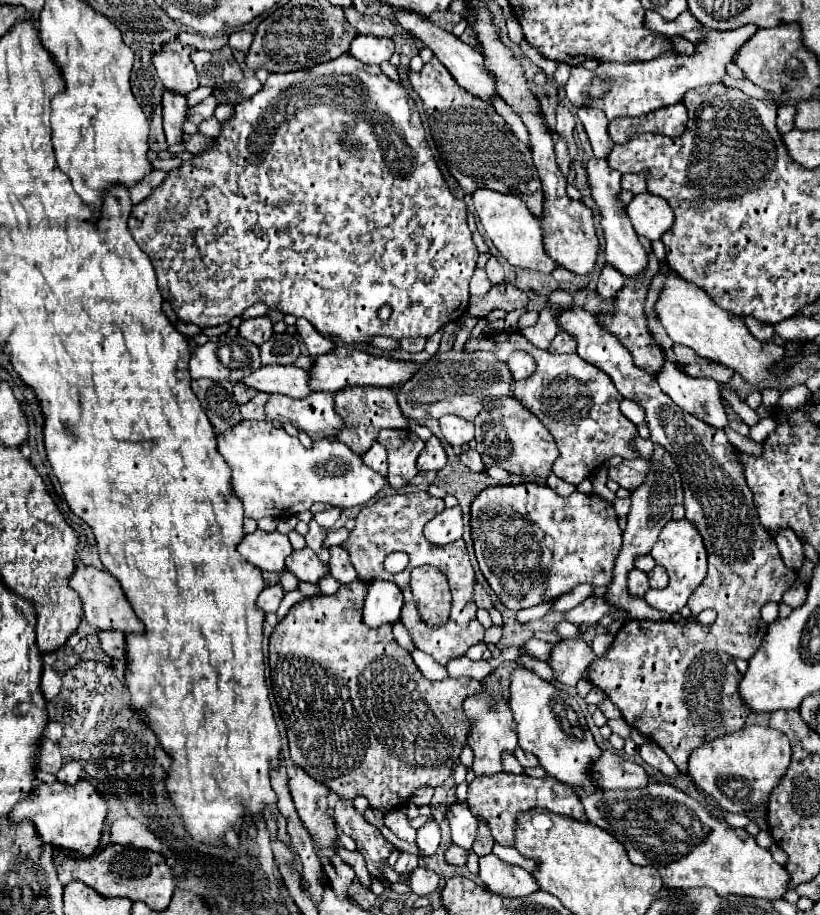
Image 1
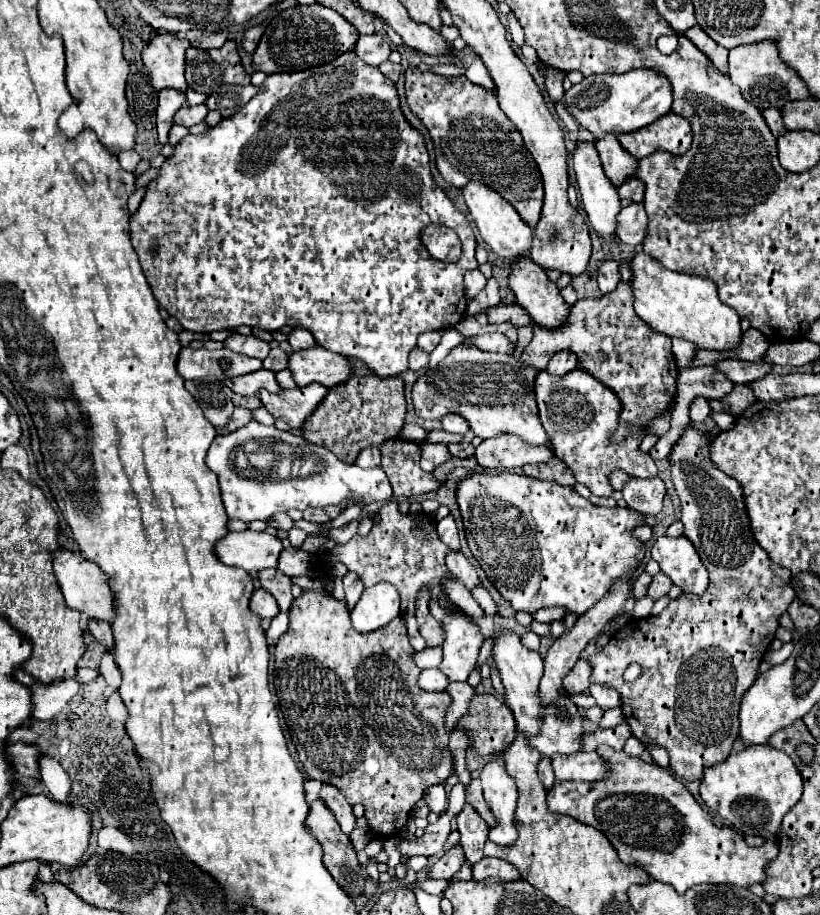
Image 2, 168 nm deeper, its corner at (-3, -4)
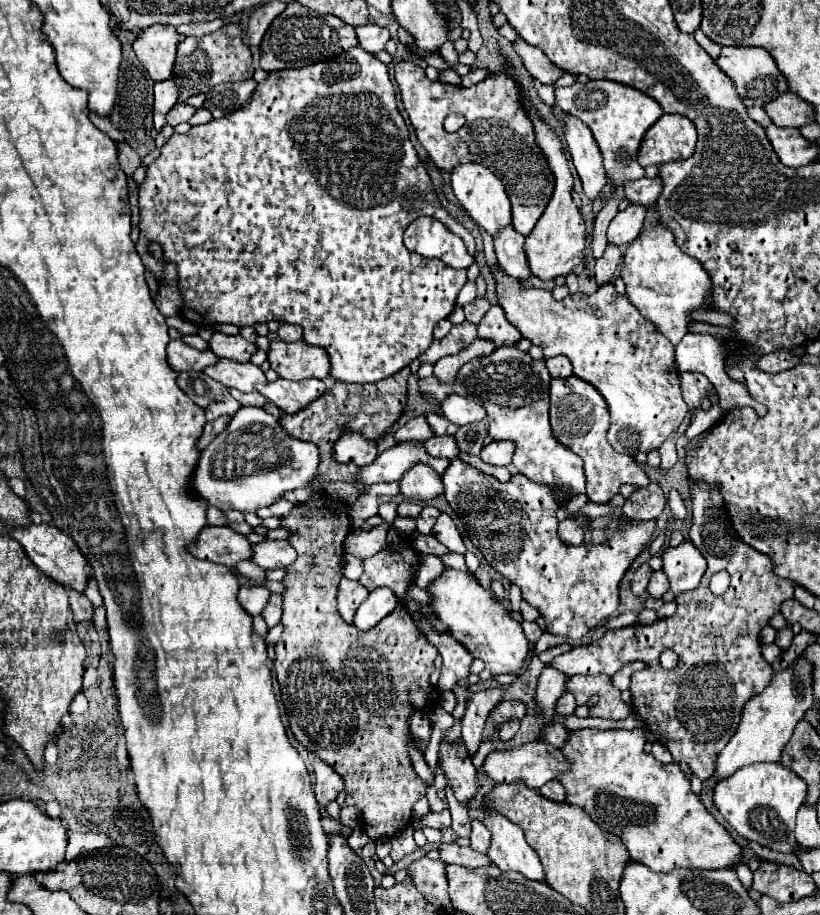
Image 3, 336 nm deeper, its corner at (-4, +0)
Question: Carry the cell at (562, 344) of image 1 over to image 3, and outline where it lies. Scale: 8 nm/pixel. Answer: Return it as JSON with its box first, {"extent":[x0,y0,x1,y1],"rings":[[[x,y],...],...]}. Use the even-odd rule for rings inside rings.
{"extent":[546,356,572,378],"rings":[[[554,356],[546,360],[546,368],[552,378],[568,378],[572,376],[572,364],[566,356]]]}

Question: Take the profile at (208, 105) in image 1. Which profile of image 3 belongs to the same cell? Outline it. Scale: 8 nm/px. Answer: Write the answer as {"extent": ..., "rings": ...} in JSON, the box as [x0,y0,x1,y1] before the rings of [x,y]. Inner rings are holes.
{"extent":[166,102,196,126],"rings":[[[178,102],[178,104],[168,112],[166,122],[168,122],[170,126],[176,126],[176,124],[180,124],[180,122],[188,122],[194,114],[196,114],[196,108],[194,108],[194,106],[188,106],[186,102]]]}

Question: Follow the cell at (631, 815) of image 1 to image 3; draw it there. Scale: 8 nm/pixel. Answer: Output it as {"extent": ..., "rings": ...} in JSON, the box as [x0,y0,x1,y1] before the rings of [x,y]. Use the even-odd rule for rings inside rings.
{"extent":[560,729,742,872],"rings":[[[644,729],[632,730],[576,730],[562,748],[566,760],[574,762],[572,770],[560,778],[566,788],[566,802],[580,806],[590,818],[606,832],[612,832],[630,850],[634,862],[648,866],[654,872],[672,872],[674,868],[698,868],[720,870],[732,868],[742,862],[742,848],[728,834],[728,830],[716,822],[716,818],[704,808],[700,798],[692,792],[690,780],[684,770],[670,762],[662,764],[652,754],[644,752]]]}

